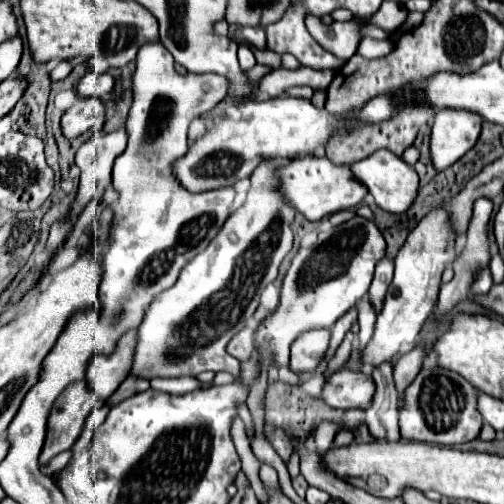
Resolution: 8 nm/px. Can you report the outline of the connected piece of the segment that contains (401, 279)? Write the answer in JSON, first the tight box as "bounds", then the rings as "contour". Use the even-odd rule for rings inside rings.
{"bounds":[360,208,456,374],"contour":[[[436,208],[418,222],[396,254],[394,278],[376,318],[374,334],[360,352],[362,374],[372,374],[372,370],[380,368],[384,362],[394,362],[402,352],[416,346],[416,336],[420,334],[426,318],[432,314],[434,302],[438,300],[444,264],[452,260],[456,260],[452,230],[448,230],[448,222],[444,222],[444,210]]]}

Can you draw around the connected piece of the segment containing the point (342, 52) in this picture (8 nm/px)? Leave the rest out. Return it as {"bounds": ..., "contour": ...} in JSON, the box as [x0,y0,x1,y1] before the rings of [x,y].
{"bounds":[306,16,362,60],"contour":[[[312,16],[306,20],[308,32],[316,42],[320,42],[324,48],[328,48],[336,58],[348,60],[352,54],[356,54],[356,48],[362,40],[362,24],[358,22],[336,22],[336,32],[326,26],[320,18]]]}

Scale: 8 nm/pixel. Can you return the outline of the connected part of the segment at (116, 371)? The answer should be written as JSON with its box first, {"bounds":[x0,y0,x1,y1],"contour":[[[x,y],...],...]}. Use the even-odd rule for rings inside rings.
{"bounds":[88,330,136,402],"contour":[[[136,330],[128,332],[110,356],[96,356],[88,366],[90,388],[102,402],[106,402],[128,376],[128,358],[132,358],[132,338],[136,338]]]}

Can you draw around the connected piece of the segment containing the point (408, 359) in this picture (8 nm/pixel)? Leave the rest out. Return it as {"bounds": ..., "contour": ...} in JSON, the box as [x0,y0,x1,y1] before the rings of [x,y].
{"bounds":[394,344,426,410],"contour":[[[418,344],[414,350],[410,350],[408,354],[400,356],[396,360],[396,366],[394,366],[394,386],[398,390],[398,410],[404,408],[404,390],[414,382],[416,374],[420,372],[424,356],[426,356],[424,344]]]}

